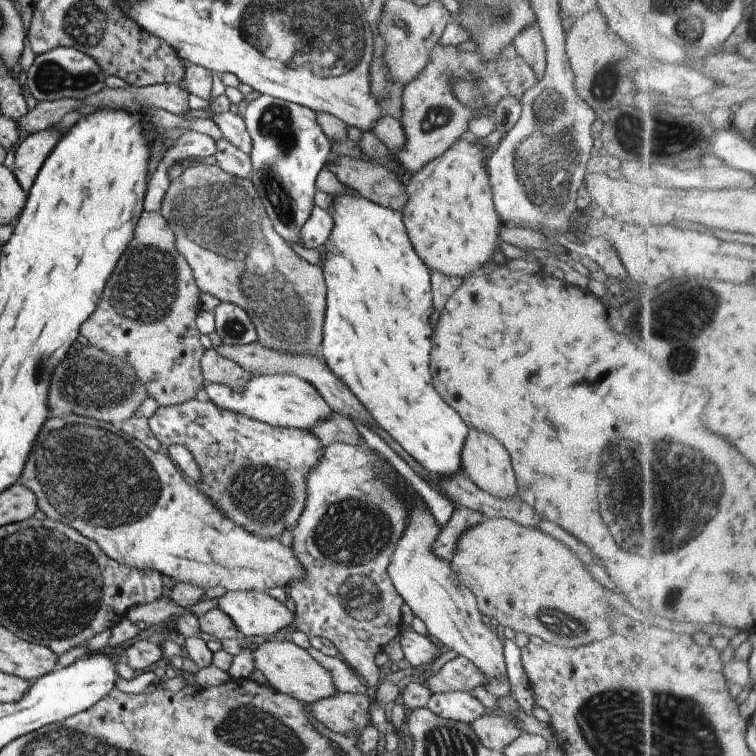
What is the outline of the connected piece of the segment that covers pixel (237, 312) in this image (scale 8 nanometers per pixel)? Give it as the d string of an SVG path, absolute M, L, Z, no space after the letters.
M223 301L211 313L215 332L224 345L248 345L256 341L256 332L248 314L238 306Z

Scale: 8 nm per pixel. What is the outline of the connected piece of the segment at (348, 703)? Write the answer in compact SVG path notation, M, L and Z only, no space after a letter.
M335 693L310 705L310 714L333 732L357 738L369 723L366 693Z

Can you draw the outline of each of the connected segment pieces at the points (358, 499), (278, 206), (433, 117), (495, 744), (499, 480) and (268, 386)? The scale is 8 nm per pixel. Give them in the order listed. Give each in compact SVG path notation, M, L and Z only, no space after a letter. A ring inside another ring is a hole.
M333 443L324 446L322 460L319 461L306 476L304 509L301 511L298 523L295 528L293 528L291 538L291 552L295 560L298 561L299 566L304 570L304 575L299 580L290 580L290 583L287 583L285 586L287 597L290 597L295 603L294 622L285 629L285 633L288 635L291 631L297 630L306 634L307 637L316 636L326 638L331 644L334 644L343 662L347 663L351 670L353 670L369 688L371 688L371 686L377 686L378 680L381 678L380 673L382 668L375 665L373 656L375 656L377 652L383 652L383 648L385 648L386 644L389 643L391 639L394 639L395 635L399 634L401 626L401 604L404 602L399 596L399 593L394 589L386 568L393 554L393 550L395 550L397 541L406 528L408 516L410 515L410 505L416 500L417 505L423 502L423 506L426 506L422 498L413 490L410 484L407 485L401 478L399 478L399 480L405 484L405 487L396 487L395 485L388 485L387 483L384 484L379 474L383 466L384 458L364 443L357 446L351 446L345 443Z
M259 95L247 103L243 112L243 122L250 138L249 158L252 166L250 181L257 191L266 215L274 231L285 241L298 243L298 232L314 207L315 179L326 164L330 152L330 140L323 134L316 114L310 108L276 99L269 95Z
M436 42L430 50L425 66L419 71L419 74L415 75L413 80L410 80L402 88L402 111L400 118L397 120L401 123L406 141L404 147L393 154L395 154L404 170L409 170L409 172L419 170L428 161L441 156L461 136L468 135L467 122L470 118L480 121L480 118L486 112L491 112L499 100L505 97L513 97L519 101L522 94L537 81L538 78L534 70L519 56L513 42L506 44L501 52L491 60L484 59L474 50L458 50L453 45L443 46ZM458 79L468 81L480 92L482 105L479 108L469 108L468 105L464 105L454 97L451 85Z
M483 713L469 723L479 742L493 751L502 751L521 731L505 716Z
M468 428L460 452L460 468L479 490L489 493L496 499L511 499L516 495L519 496L508 452L498 440L488 434Z
M287 373L274 375L254 374L242 393L232 391L219 383L204 383L201 396L209 399L216 407L238 412L255 420L280 427L289 427L307 431L331 416L329 405L315 390L314 386L303 377Z

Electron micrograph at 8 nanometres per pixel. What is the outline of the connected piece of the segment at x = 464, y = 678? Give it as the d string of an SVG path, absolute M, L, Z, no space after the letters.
M464 656L445 662L429 678L428 687L432 693L449 693L451 691L471 692L475 686L485 684L487 679L482 672Z

